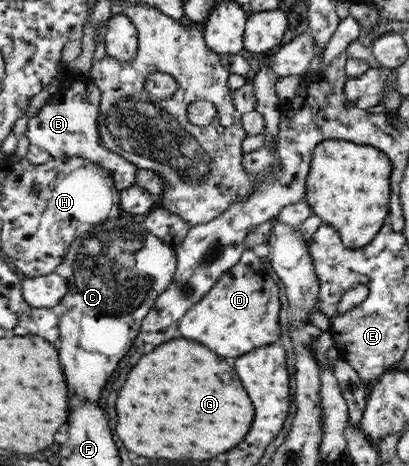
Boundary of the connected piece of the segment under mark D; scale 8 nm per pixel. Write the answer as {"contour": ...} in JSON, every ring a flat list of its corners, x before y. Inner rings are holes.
{"contour":[[252,248,243,252,244,263,240,263,240,267,232,266,232,271,228,271,224,279,219,279,220,283,216,282,212,291,208,291,208,299,204,299,200,307,192,307,192,311,184,315,184,323,180,323,180,331,184,331,182,337,196,339,224,357,240,357,252,349,276,344,280,337,280,299,276,281]]}

